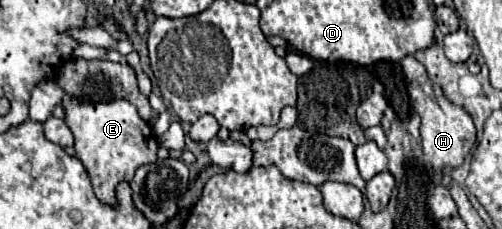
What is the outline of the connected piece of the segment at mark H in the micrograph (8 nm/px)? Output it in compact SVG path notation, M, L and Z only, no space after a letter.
M407 55L401 61L401 65L409 83L409 97L411 97L413 109L421 117L421 137L423 137L421 163L425 167L445 167L445 169L459 167L477 139L477 131L471 115L463 107L457 107L455 103L449 103L449 99L445 99L445 93L441 91L441 87L437 87L437 83L429 79L425 67L421 67L421 63L413 55Z

